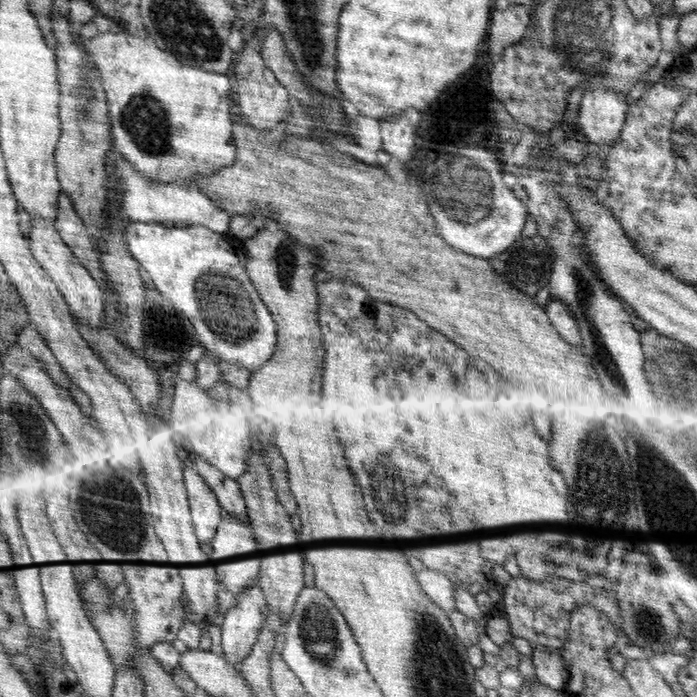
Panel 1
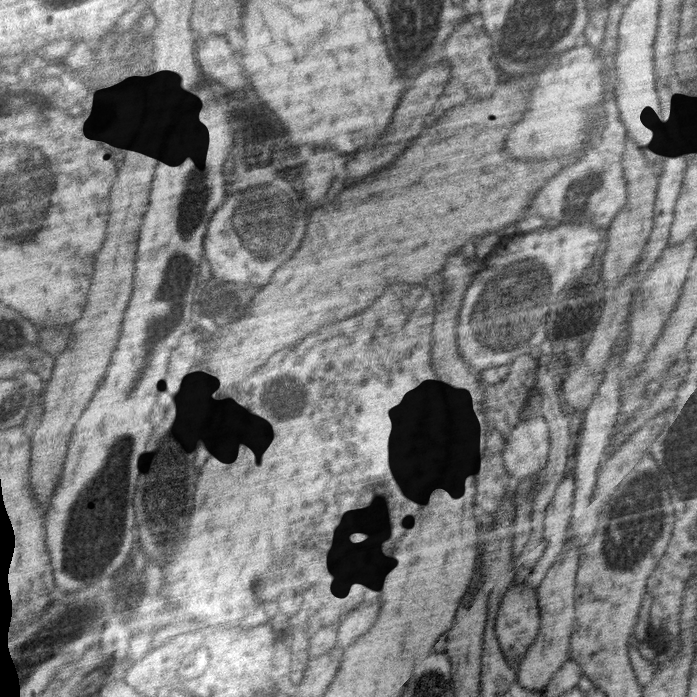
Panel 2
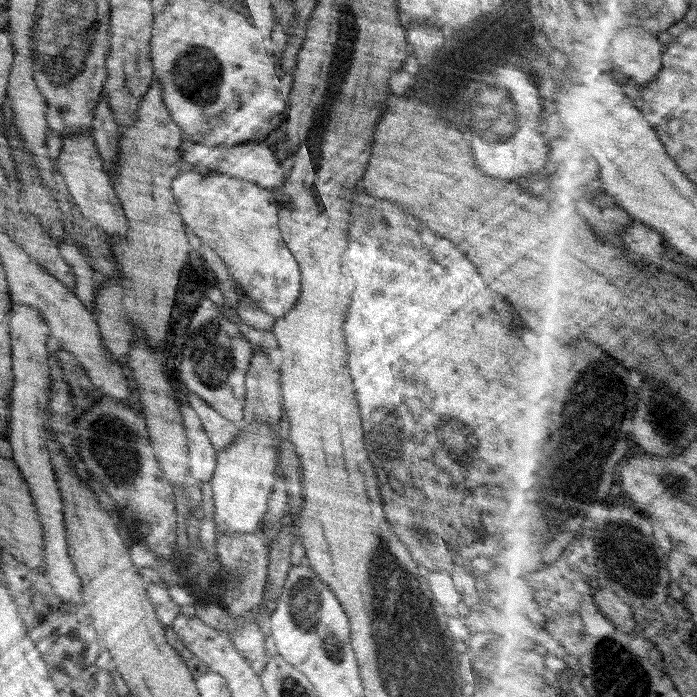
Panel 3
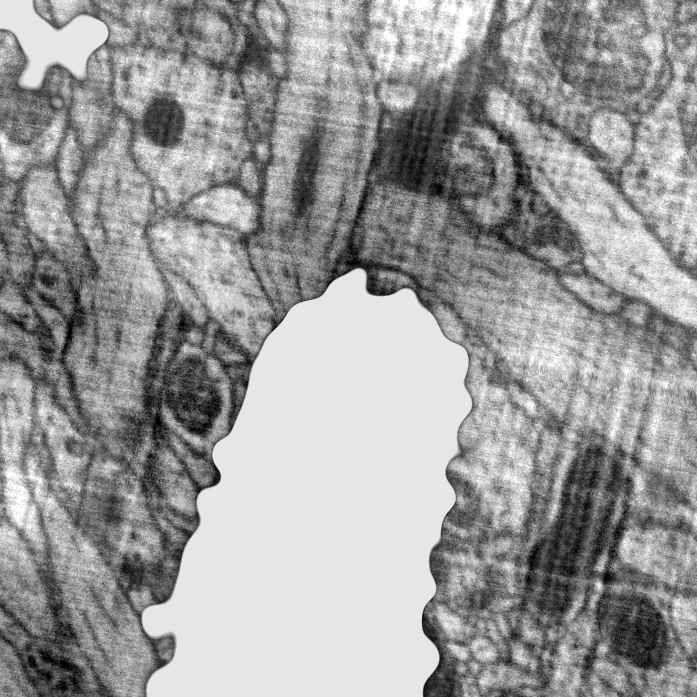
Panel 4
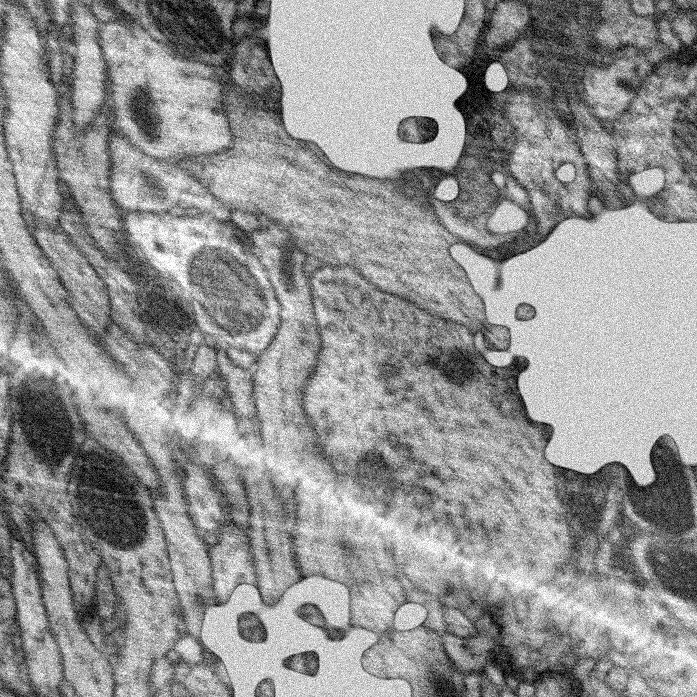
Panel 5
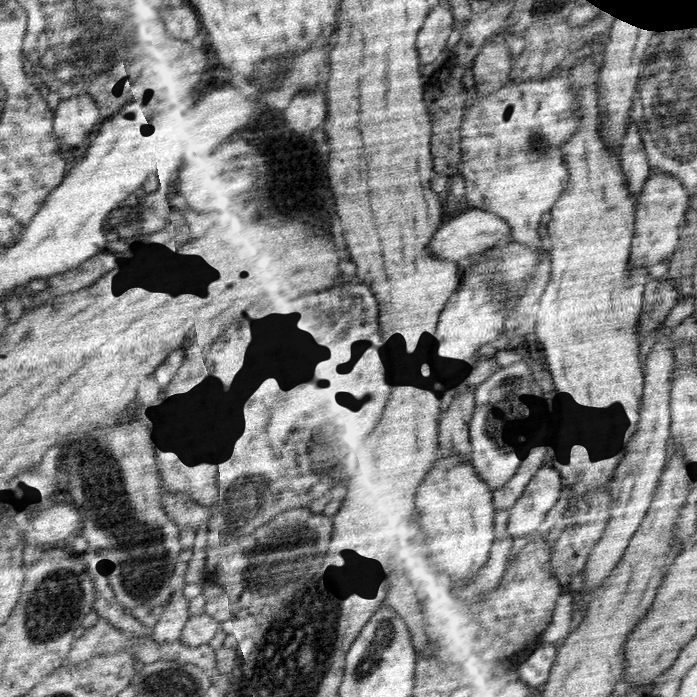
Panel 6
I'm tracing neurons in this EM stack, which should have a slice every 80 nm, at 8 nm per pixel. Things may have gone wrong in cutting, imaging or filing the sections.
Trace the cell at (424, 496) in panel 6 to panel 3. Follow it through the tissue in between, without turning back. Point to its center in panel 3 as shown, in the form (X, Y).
(245, 474)

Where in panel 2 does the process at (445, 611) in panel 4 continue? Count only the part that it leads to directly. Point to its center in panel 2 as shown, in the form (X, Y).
(354, 624)

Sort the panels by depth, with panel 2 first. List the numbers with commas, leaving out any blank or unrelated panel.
2, 5, 1, 3, 4, 6

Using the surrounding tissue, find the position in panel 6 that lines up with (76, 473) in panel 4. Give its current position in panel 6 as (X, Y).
(628, 496)

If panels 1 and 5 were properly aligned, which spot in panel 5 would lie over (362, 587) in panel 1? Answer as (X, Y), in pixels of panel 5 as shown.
(360, 611)

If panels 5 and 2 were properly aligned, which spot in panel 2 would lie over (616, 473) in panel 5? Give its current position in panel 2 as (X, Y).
(135, 512)

